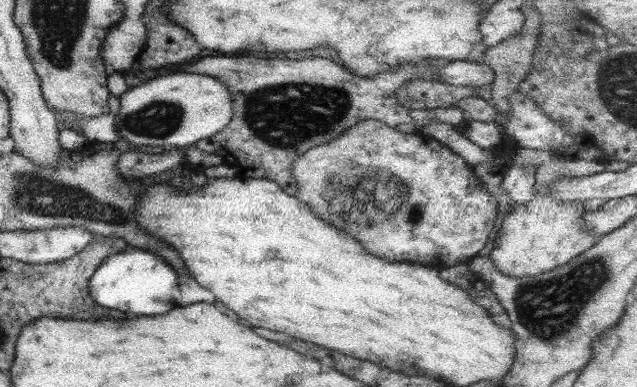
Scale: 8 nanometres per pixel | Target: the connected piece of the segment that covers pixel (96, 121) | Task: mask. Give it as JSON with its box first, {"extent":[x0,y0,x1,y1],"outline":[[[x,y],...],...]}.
{"extent":[59,112,119,142],"outline":[[[110,112],[89,116],[89,118],[81,118],[83,114],[59,113],[65,124],[74,126],[87,141],[115,142],[119,138],[117,129],[115,129],[115,123],[113,123],[113,115]]]}

